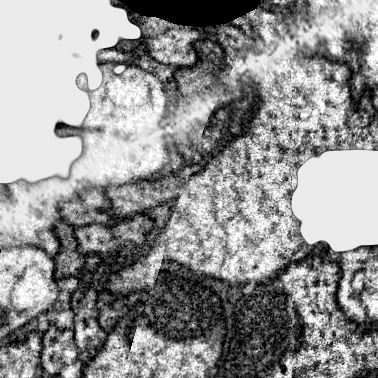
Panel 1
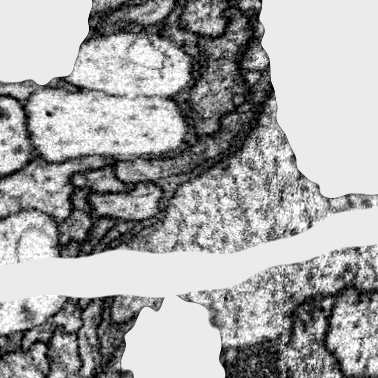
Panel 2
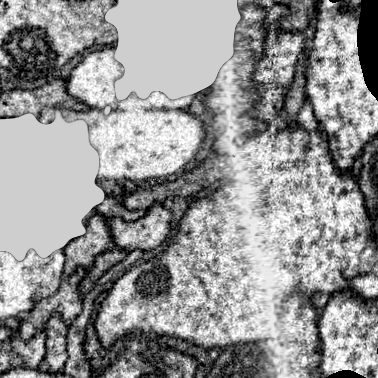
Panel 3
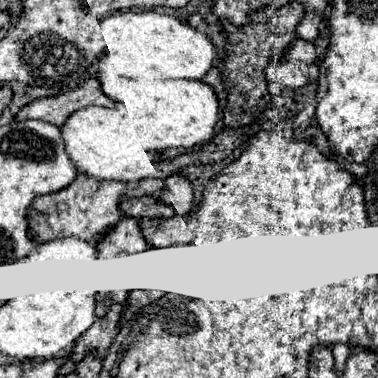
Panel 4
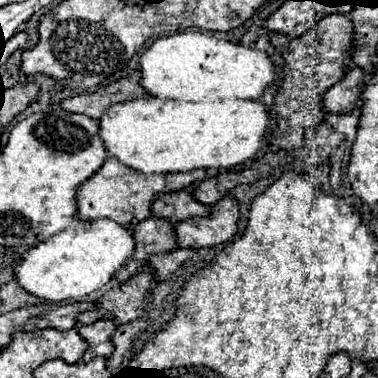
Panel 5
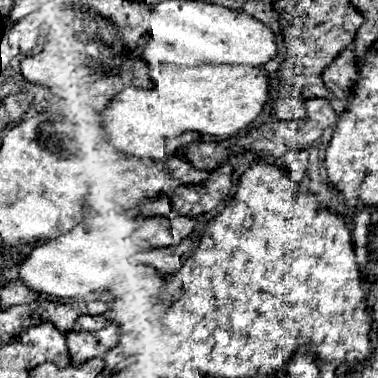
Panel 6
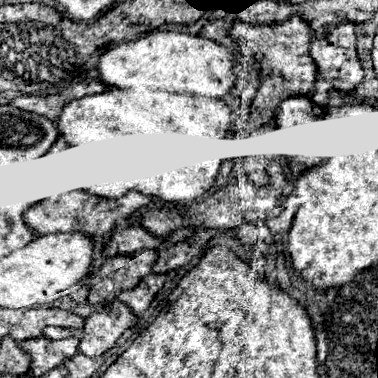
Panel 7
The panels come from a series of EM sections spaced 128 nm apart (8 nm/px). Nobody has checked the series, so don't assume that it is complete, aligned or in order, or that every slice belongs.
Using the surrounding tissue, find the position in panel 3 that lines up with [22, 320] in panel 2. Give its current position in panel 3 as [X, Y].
[13, 308]

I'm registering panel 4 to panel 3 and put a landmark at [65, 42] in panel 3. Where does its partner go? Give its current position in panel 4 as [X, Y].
[77, 45]

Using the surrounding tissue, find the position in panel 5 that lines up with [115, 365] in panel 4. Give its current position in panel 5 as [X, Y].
[121, 329]

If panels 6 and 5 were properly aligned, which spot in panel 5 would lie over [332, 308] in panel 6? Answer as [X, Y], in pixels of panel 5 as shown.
[356, 334]

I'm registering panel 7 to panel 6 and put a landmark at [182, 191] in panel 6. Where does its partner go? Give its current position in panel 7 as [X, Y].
[124, 255]

